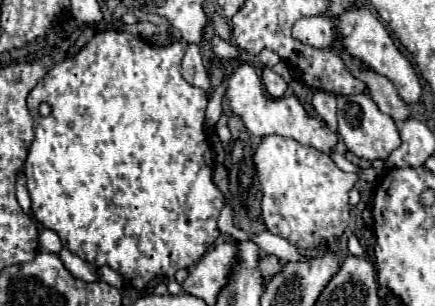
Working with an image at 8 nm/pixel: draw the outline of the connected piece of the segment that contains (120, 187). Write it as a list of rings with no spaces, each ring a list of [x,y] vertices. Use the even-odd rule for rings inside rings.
[[[115,29],[99,31],[75,57],[59,61],[39,81],[39,85],[29,93],[29,99],[27,99],[29,111],[33,113],[33,119],[35,119],[35,125],[33,125],[35,139],[29,147],[29,155],[27,155],[23,171],[27,177],[27,189],[31,195],[33,217],[43,227],[55,231],[61,237],[61,243],[65,249],[69,249],[71,253],[75,253],[77,257],[81,257],[83,261],[87,261],[93,267],[109,265],[113,271],[117,271],[125,279],[125,283],[133,285],[135,289],[143,289],[157,275],[173,277],[179,269],[193,267],[207,253],[207,249],[215,243],[215,239],[221,235],[221,233],[217,233],[217,219],[223,209],[225,197],[213,183],[213,167],[211,167],[213,153],[211,153],[211,147],[209,147],[205,131],[203,131],[205,109],[207,109],[209,97],[203,89],[189,85],[181,77],[183,53],[185,53],[185,47],[179,41],[161,47],[161,45],[149,45],[143,39],[123,33],[123,31],[115,31]],[[39,97],[41,97],[41,101],[51,105],[51,113],[47,117],[41,117],[37,113]]]

